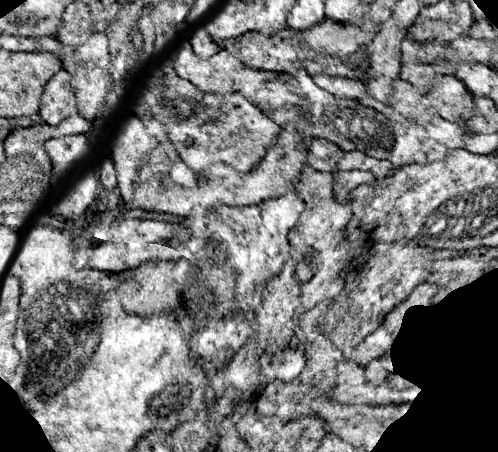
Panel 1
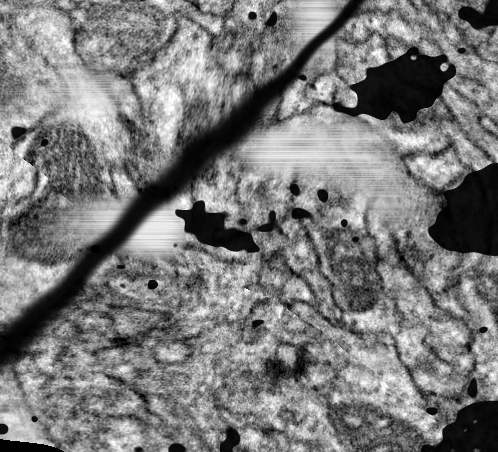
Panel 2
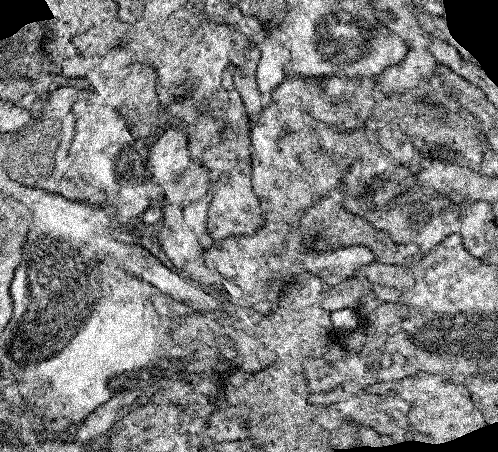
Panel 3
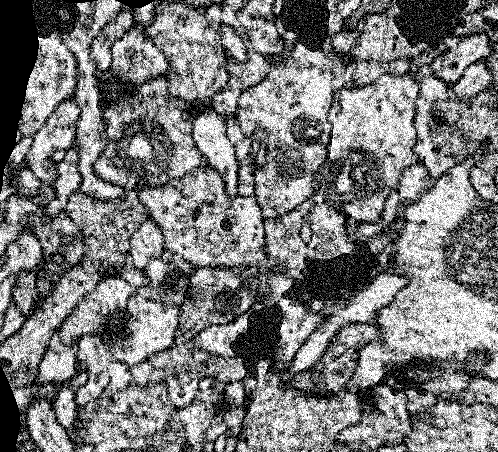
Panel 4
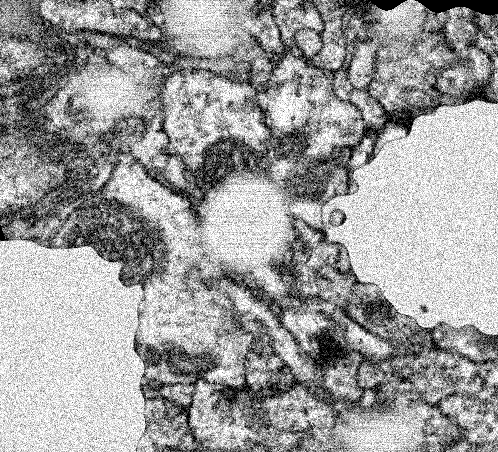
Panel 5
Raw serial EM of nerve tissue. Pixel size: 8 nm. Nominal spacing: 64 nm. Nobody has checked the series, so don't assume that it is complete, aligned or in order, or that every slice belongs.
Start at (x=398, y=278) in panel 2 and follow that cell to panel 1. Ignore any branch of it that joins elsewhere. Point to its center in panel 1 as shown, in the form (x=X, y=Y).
(x=453, y=97)

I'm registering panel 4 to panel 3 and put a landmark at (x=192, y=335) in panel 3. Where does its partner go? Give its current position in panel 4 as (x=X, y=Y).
(x=379, y=346)

